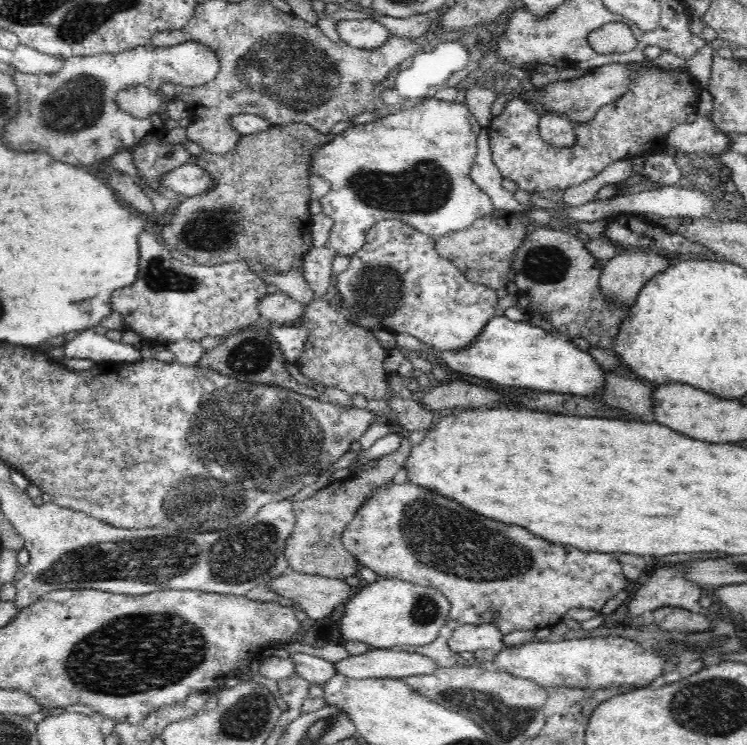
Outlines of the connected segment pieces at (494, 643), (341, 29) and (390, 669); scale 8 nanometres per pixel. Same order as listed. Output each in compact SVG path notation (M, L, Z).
M484 621L484 624L458 625L449 640L450 648L455 652L476 652L476 650L502 650L504 633L497 628L495 621Z
M340 19L334 21L340 38L356 48L380 48L391 34L384 25L369 19Z
M370 648L365 653L334 662L336 674L351 679L400 679L405 676L432 674L438 668L436 661L420 654L391 649Z

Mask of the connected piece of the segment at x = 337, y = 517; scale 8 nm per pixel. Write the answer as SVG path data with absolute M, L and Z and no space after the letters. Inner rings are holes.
M401 433L400 448L391 455L380 458L375 467L364 470L356 476L349 475L340 480L332 480L312 496L294 502L297 521L285 548L291 572L296 571L334 579L346 579L352 574L359 574L360 564L343 547L342 536L347 524L354 518L356 510L368 500L368 496L372 494L376 486L392 479L409 459L413 444L410 443L405 433Z

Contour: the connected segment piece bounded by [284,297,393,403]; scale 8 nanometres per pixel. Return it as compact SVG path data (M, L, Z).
M320 297L304 304L302 311L303 314L296 321L284 324L308 332L304 350L294 360L299 372L311 378L315 384L340 389L351 396L360 395L367 402L384 400L387 403L393 394L388 382L392 374L384 368L389 349L380 344L374 332L352 325L347 317Z

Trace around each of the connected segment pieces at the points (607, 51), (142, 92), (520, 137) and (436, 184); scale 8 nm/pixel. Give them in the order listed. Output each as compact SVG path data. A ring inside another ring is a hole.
M608 22L588 34L588 45L596 53L610 56L633 51L637 45L637 38L626 22Z
M144 85L125 88L116 95L120 110L136 118L146 118L158 113L163 101L161 94L153 93Z
M645 68L633 82L628 92L625 92L618 100L602 106L590 120L577 122L571 120L576 142L572 146L552 146L542 140L539 133L539 112L524 98L513 91L508 91L508 100L504 110L495 116L489 124L490 151L492 161L496 168L502 173L503 178L509 178L515 182L519 191L526 195L533 192L545 194L548 190L559 188L565 191L567 188L584 184L584 181L597 177L612 161L622 159L633 159L642 154L654 153L660 146L667 142L668 133L682 124L688 114L696 113L698 104L698 93L702 86L692 78L686 70L682 71L660 71L660 69Z
M433 97L431 99L425 98L418 103L415 107L404 108L403 110L396 110L394 114L390 114L382 120L376 120L376 122L368 122L364 124L355 124L352 127L344 129L342 132L334 134L334 137L330 142L326 144L318 144L312 148L312 154L310 154L310 162L308 162L308 178L311 176L318 176L328 182L330 182L330 190L326 196L321 198L321 205L323 213L326 216L330 216L334 224L330 228L330 234L328 234L328 240L326 240L326 246L328 249L334 249L337 256L350 257L352 254L356 254L365 245L365 238L367 232L381 220L400 220L410 227L416 229L418 232L422 232L434 240L440 237L449 235L451 232L466 230L472 226L479 218L490 216L496 212L496 208L491 201L491 198L480 190L479 186L469 176L475 156L477 155L477 138L481 131L481 124L477 121L477 118L470 112L470 109L466 106L466 103L458 102L446 102L444 100Z

